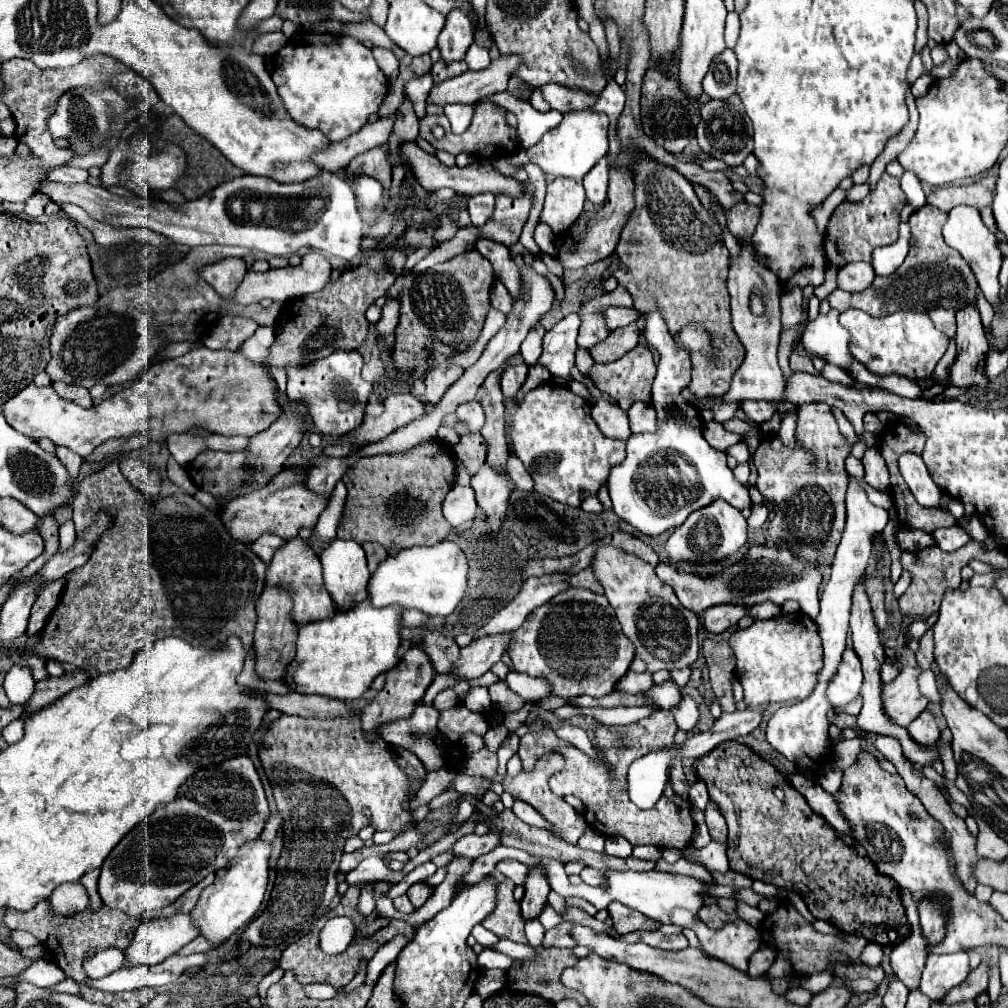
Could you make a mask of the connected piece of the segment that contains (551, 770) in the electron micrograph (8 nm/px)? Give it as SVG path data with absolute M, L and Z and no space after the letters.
M547 752L547 754L543 754L543 756L537 760L537 764L535 764L533 770L529 770L529 772L523 770L523 772L517 774L517 776L505 774L503 780L501 780L501 784L503 784L503 790L505 790L505 792L509 792L513 798L519 798L519 800L531 804L531 806L533 806L539 814L543 814L553 826L557 826L557 828L561 830L561 838L563 838L563 840L567 840L567 842L571 842L571 844L577 844L579 836L587 830L587 822L575 812L573 806L569 806L563 798L555 796L555 794L549 790L549 786L547 786L549 776L555 774L555 772L559 772L559 770L563 768L563 764L565 764L565 762L563 762L563 756L561 756L559 752Z

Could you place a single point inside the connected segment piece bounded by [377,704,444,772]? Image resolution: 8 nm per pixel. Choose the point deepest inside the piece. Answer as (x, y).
(414, 733)

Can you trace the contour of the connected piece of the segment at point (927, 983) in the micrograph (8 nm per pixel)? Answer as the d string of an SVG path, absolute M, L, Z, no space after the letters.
M967 952L929 954L919 988L931 1000L943 1000L953 986L959 986L969 976L969 972Z

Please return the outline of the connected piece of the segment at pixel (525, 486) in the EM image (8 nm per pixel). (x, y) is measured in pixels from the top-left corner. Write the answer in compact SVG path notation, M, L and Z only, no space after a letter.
M509 456L509 460L507 460L507 472L509 472L509 476L511 476L515 488L525 490L525 492L535 490L535 486L533 486L533 478L527 474L527 470L525 470L523 464L519 462L519 458Z

